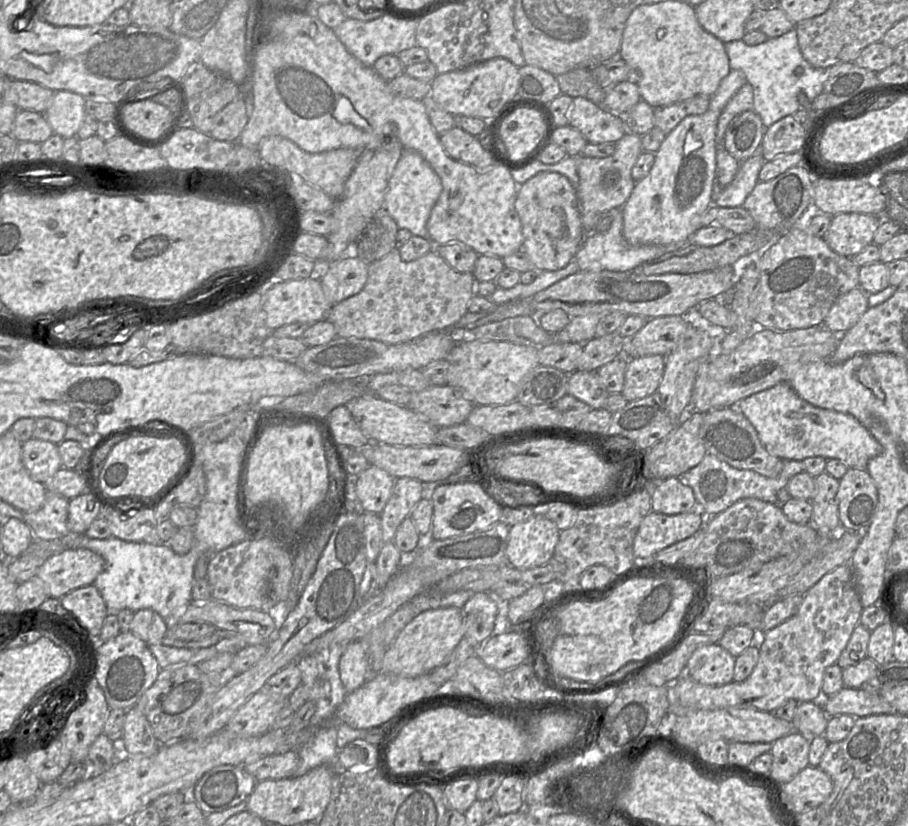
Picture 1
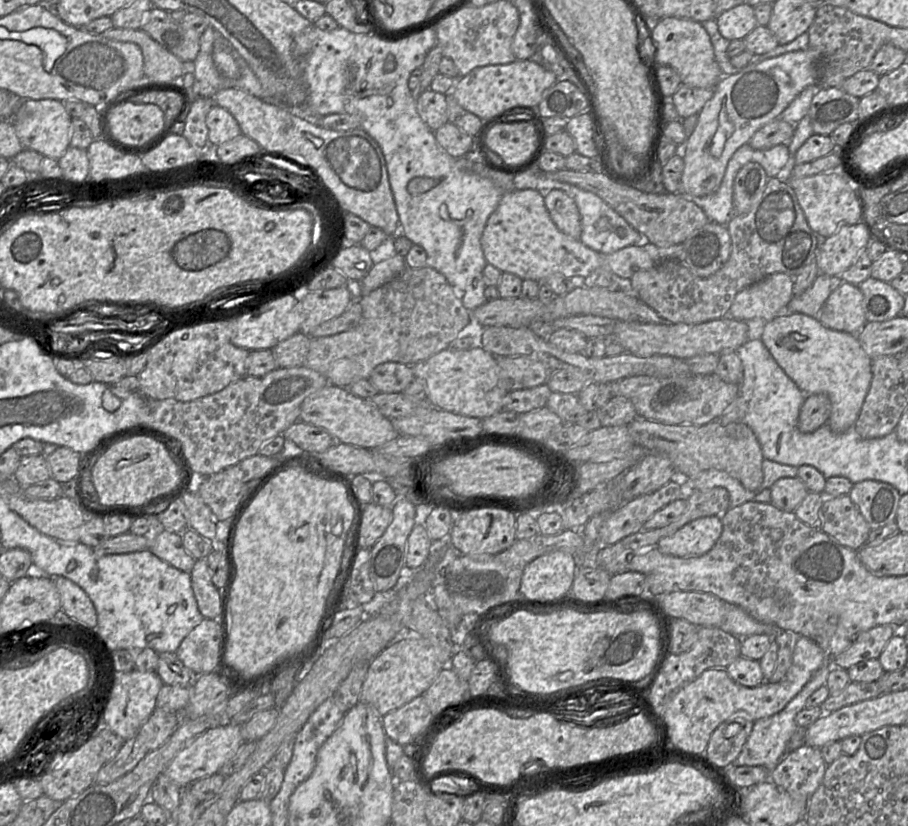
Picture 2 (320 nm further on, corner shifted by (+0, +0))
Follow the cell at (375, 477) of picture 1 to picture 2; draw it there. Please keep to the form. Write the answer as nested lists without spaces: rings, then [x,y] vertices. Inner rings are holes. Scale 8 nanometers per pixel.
[[[375,503],[364,505],[361,510],[358,535],[357,551],[360,548],[370,549],[383,535],[392,520],[391,507],[383,507]]]

